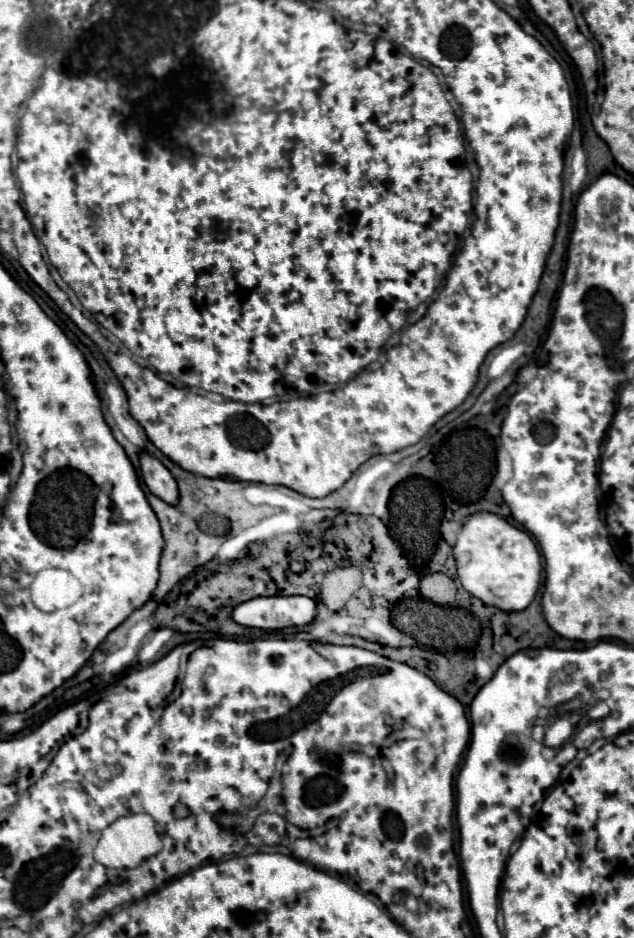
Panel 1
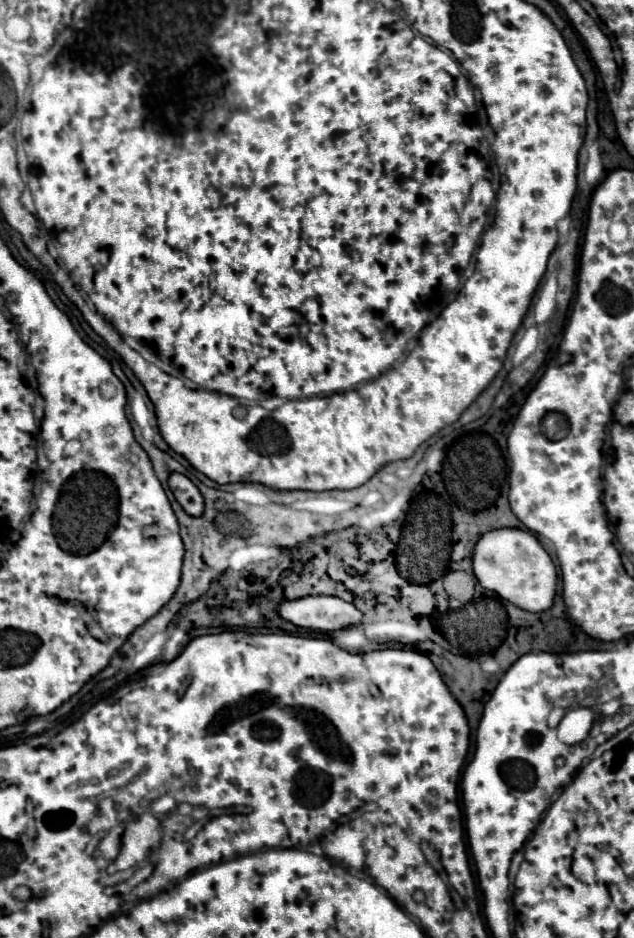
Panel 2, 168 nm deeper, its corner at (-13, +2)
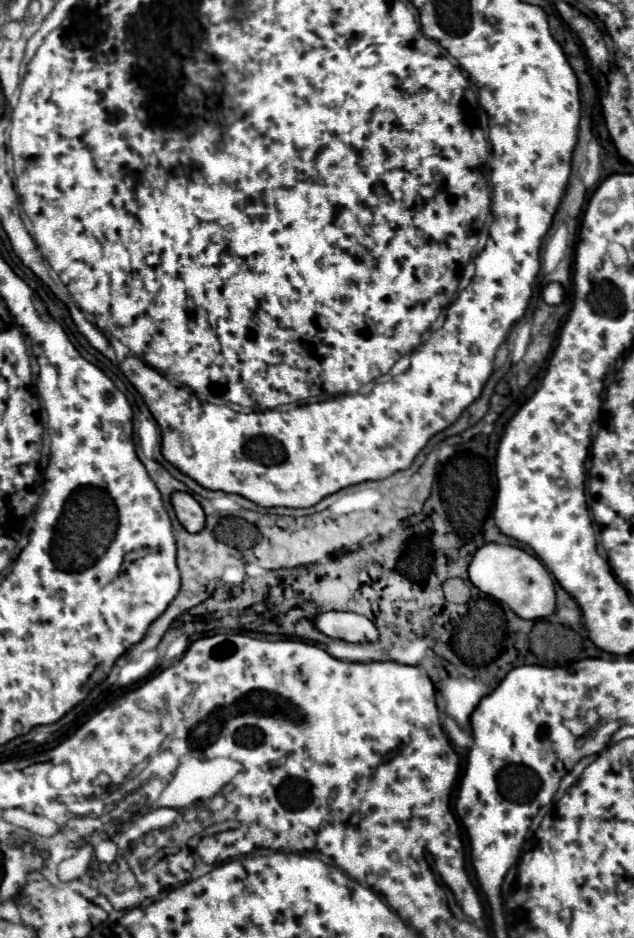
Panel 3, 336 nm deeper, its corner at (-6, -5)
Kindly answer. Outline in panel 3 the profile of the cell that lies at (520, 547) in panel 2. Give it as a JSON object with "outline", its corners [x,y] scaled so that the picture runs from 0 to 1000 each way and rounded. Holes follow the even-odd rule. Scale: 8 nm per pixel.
{"outline":[[[763,580],[751,586],[741,606],[741,620],[763,633],[776,635],[785,642],[795,642],[808,648],[808,652],[826,661],[861,659],[874,652],[877,633],[874,620],[855,599],[817,582],[792,582],[792,580]]]}

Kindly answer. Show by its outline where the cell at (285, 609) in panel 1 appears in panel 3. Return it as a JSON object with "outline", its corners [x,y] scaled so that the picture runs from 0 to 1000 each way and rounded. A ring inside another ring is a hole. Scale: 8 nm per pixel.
{"outline":[[[508,652],[492,659],[492,665],[508,676],[546,684],[590,684],[596,680],[593,667],[562,652]]]}

